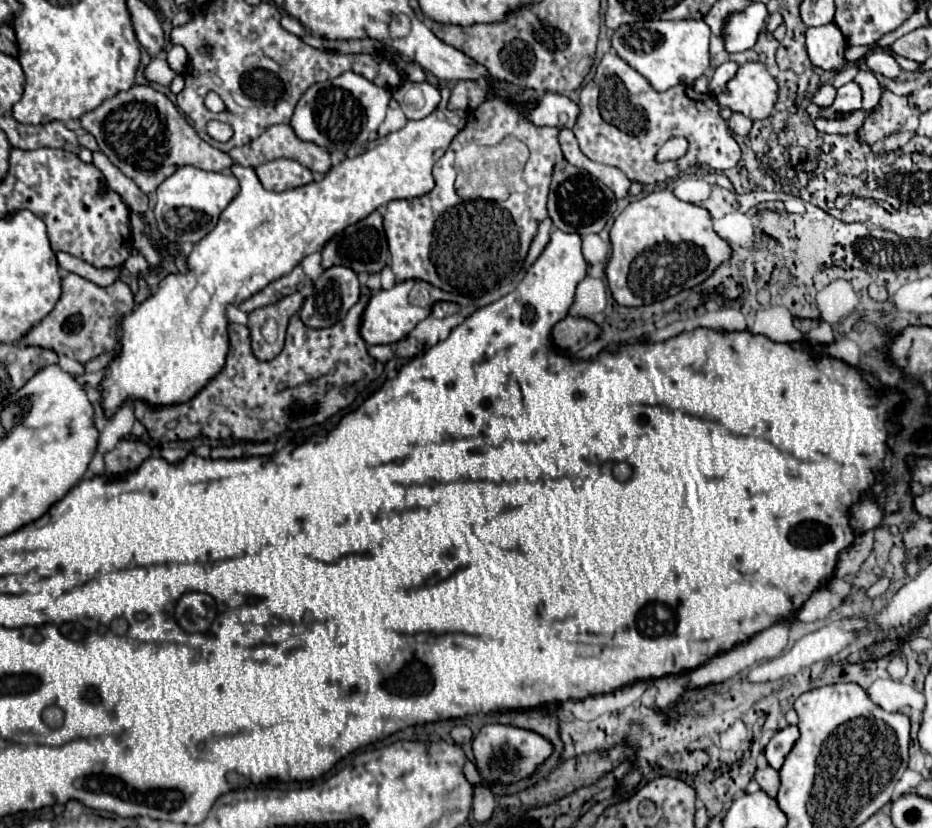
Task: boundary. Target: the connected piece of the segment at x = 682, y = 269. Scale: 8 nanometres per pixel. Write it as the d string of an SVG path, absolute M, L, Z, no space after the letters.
M670 190L652 192L632 204L614 220L610 228L612 256L606 266L612 296L622 306L644 306L666 300L682 290L700 286L722 262L730 260L732 248L712 228L712 216L706 208L678 200Z

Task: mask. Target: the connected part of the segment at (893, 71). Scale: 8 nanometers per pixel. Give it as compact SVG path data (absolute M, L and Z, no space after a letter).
M876 52L876 54L868 56L866 58L866 64L868 64L868 68L874 74L884 76L884 78L890 78L890 80L898 80L898 76L902 72L902 68L898 66L896 58L890 56L890 54L886 54L886 52Z

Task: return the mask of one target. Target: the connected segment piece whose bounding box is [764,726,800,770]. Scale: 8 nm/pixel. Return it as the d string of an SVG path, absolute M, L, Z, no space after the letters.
M786 726L784 730L780 730L780 732L776 732L772 736L770 742L768 742L768 746L764 750L765 757L768 758L768 764L772 768L778 770L782 766L784 758L792 750L792 746L798 740L798 736L800 734L798 734L798 728L796 726Z

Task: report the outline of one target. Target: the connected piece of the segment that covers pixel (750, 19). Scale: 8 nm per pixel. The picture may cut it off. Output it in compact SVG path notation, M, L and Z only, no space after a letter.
M754 2L746 10L732 14L724 26L724 46L728 52L744 52L756 44L760 30L768 18L766 4Z

